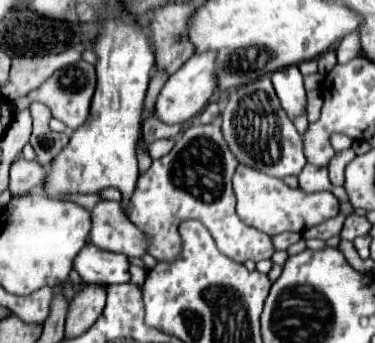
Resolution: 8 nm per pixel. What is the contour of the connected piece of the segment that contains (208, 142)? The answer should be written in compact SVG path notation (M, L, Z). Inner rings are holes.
M218 124L188 126L176 140L172 152L154 160L150 170L136 182L136 190L128 202L128 218L150 240L150 254L158 262L172 262L180 254L178 224L182 220L200 220L212 234L218 250L234 262L266 260L274 246L270 236L260 234L244 224L236 214L236 196L232 190L232 174L238 162L230 154Z

